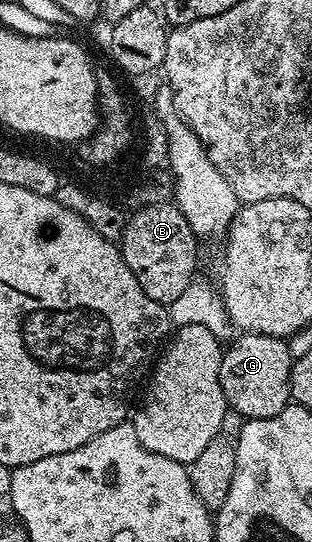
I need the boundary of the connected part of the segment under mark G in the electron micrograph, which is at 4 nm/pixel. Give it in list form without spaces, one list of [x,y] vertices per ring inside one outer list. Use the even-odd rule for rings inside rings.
[[[243,332],[238,336],[242,337],[235,336],[229,342],[231,345],[223,352],[220,363],[220,387],[226,396],[226,404],[242,419],[276,415],[291,404],[292,360],[287,342],[281,337],[269,337],[263,333]]]

